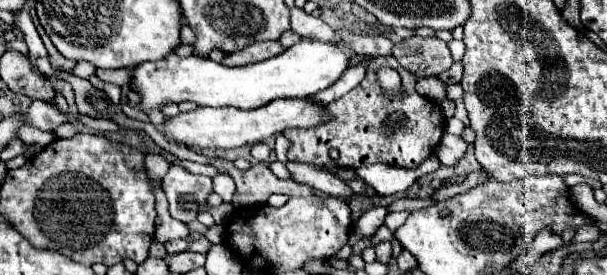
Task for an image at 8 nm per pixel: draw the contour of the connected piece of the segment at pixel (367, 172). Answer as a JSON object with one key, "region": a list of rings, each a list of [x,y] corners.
{"region":[[[430,156],[424,160],[416,170],[406,170],[406,168],[396,168],[396,166],[386,166],[386,164],[366,164],[362,168],[356,168],[354,172],[376,190],[376,194],[382,196],[394,196],[404,190],[408,190],[418,178],[434,172],[440,166],[436,156]]]}

